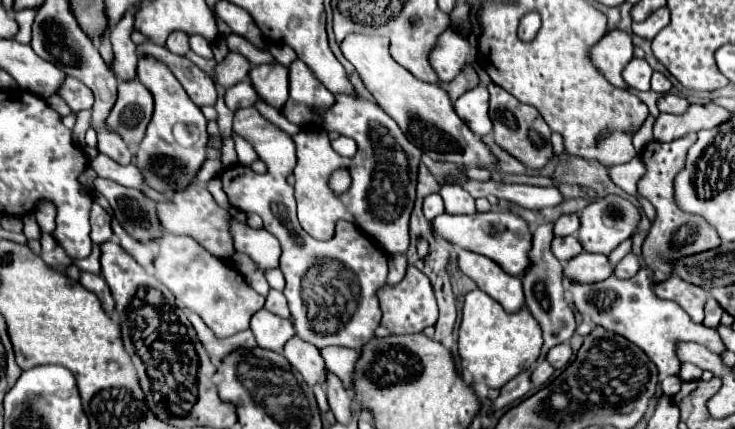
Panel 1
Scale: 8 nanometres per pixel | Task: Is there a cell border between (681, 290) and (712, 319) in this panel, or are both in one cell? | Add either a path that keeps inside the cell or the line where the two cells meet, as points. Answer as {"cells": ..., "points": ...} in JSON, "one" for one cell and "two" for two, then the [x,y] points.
{"cells":"two","points":[[702,323],[703,319],[705,319],[705,305],[708,301],[709,295]]}

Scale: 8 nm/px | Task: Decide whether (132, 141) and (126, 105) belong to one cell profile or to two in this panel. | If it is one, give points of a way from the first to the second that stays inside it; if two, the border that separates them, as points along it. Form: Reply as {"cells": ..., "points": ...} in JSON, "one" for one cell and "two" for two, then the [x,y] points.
{"cells":"one","points":[[122,123]]}

